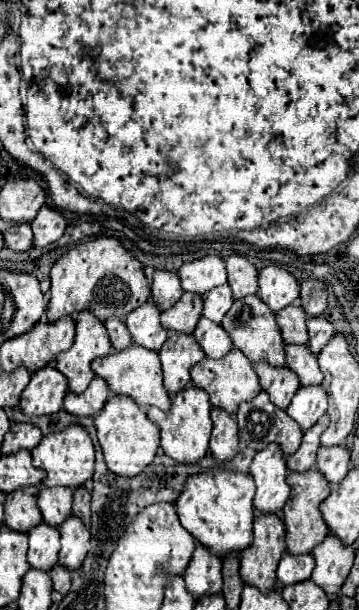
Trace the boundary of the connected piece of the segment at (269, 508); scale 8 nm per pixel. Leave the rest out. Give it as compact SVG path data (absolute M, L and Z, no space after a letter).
M270 444L268 448L260 450L252 464L250 464L250 476L256 484L256 496L254 496L254 508L262 514L276 514L282 510L286 500L290 498L290 486L286 484L286 458L282 456L280 448L276 444Z

